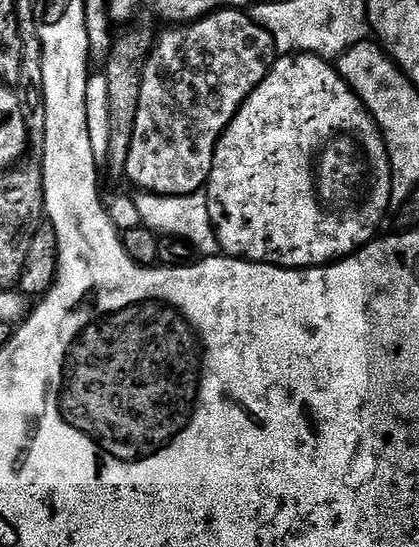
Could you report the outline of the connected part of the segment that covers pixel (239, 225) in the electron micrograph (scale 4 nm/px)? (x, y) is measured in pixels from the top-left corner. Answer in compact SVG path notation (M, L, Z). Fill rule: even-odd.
M289 53L287 55L277 56L275 60L273 60L272 67L269 69L268 74L262 79L262 83L258 83L256 90L244 100L244 104L241 105L240 110L236 113L236 118L229 123L228 128L225 129L224 134L221 135L220 141L216 145L216 150L214 151L214 163L212 164L210 175L208 176L206 196L208 199L208 206L210 207L210 219L216 228L216 238L220 241L221 250L223 250L227 256L239 257L241 261L257 261L260 265L280 265L283 269L314 269L331 265L343 258L352 256L356 250L364 248L369 241L377 236L376 228L379 227L380 220L382 220L387 213L390 213L390 206L392 204L392 164L388 158L388 148L384 142L384 136L380 133L376 121L369 115L368 109L360 101L360 96L358 96L342 79L339 68L337 68L331 60L323 57L316 57L313 53Z

